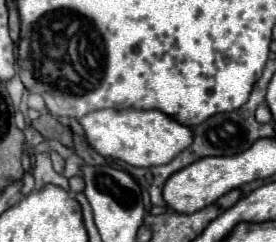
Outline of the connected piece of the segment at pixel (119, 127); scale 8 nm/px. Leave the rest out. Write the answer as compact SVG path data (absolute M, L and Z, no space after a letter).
M96 110L86 114L80 124L98 154L124 160L132 166L150 168L168 164L192 144L192 130L160 110Z

